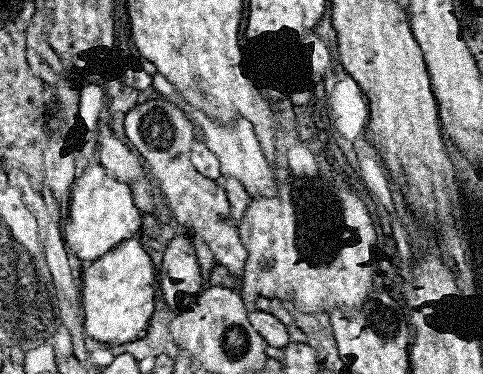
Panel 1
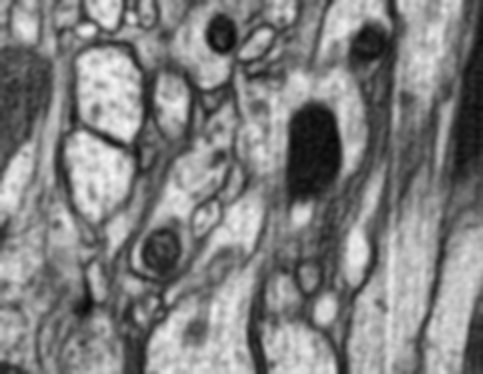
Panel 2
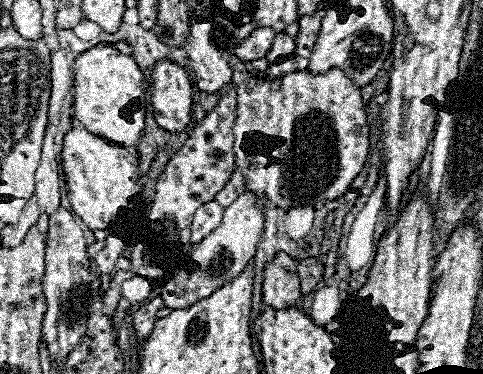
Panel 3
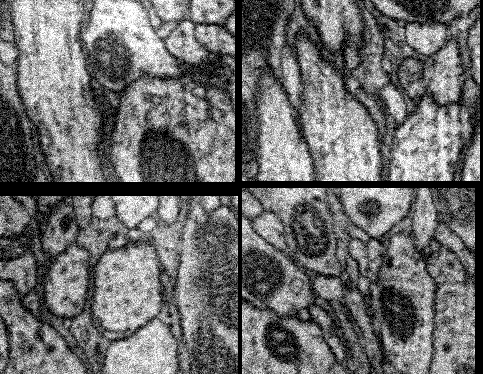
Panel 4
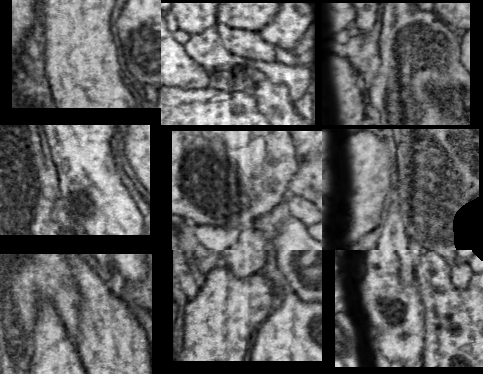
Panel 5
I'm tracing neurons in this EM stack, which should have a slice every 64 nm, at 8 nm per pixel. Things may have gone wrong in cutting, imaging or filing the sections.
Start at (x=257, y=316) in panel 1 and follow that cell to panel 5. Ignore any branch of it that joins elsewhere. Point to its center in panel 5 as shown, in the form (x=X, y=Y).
(x=245, y=44)

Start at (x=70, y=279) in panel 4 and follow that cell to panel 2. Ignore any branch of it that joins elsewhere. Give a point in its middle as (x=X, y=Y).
(x=170, y=102)

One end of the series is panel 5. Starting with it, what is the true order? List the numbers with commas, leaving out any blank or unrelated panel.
5, 4, 3, 2, 1

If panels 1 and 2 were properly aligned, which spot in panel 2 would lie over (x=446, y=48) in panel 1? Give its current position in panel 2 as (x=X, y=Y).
(x=456, y=308)

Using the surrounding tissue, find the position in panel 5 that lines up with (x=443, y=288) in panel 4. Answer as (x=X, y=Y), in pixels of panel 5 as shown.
(x=434, y=283)

